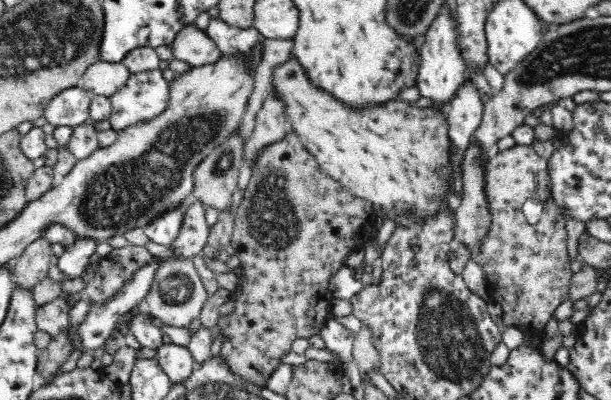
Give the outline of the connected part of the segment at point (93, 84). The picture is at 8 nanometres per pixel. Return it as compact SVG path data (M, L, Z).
M99 61L92 64L84 75L84 90L97 96L110 97L115 94L130 77L130 72L123 63Z

